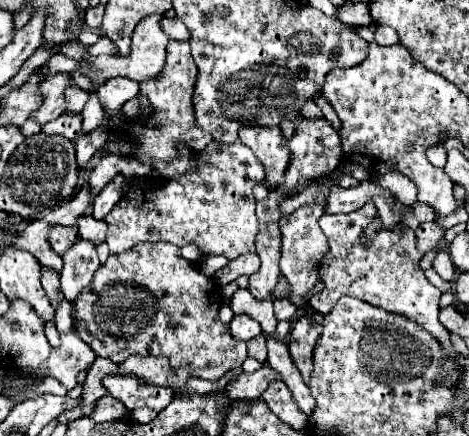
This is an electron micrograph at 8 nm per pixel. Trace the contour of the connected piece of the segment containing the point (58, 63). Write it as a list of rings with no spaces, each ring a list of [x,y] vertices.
[[[53,54],[45,64],[51,64],[51,72],[47,72],[49,76],[57,74],[57,72],[75,72],[77,70],[77,62],[73,58],[67,58],[63,54]]]

